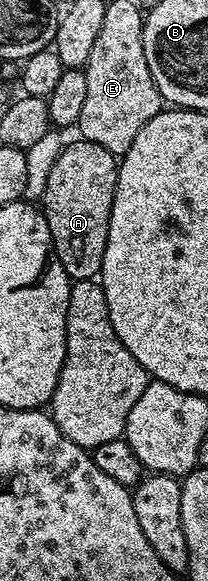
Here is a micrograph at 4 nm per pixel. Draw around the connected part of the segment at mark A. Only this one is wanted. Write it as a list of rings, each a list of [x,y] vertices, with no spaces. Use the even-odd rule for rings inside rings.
[[[76,138],[73,144],[71,142],[65,146],[58,155],[57,162],[51,167],[42,199],[42,211],[50,226],[52,248],[56,252],[58,262],[62,262],[68,279],[73,282],[91,280],[100,275],[110,230],[110,214],[114,206],[117,167],[117,157],[112,156],[110,150],[83,138]]]

